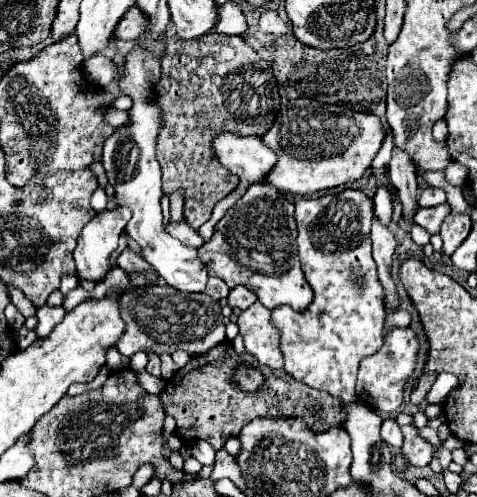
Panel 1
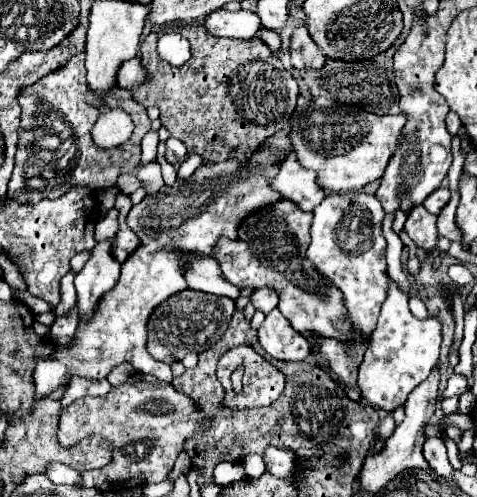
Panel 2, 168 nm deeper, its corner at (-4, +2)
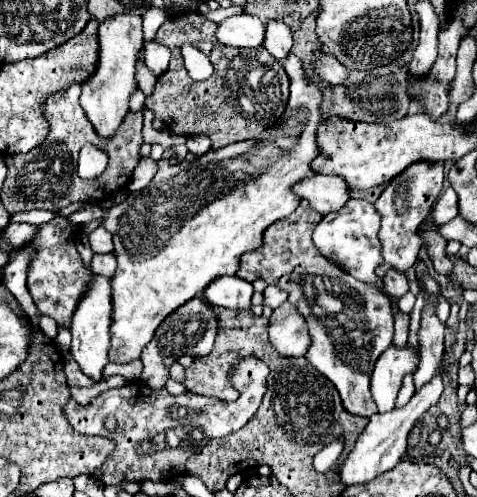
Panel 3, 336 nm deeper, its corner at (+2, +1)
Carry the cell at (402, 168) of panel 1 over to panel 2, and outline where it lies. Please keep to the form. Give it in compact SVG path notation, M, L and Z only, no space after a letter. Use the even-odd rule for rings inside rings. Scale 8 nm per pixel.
M418 206L410 210L410 216L404 224L408 236L424 250L434 250L436 248L436 238L438 238L438 230L436 230L436 216L430 216L430 212L426 212L426 208Z

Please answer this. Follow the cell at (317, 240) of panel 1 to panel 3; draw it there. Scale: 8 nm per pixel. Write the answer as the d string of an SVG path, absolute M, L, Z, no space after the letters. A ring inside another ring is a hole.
M352 199L346 203L342 211L326 215L316 225L314 245L324 257L328 257L330 261L336 261L336 265L340 265L352 277L366 281L366 283L374 283L380 289L384 289L384 283L380 283L380 279L376 277L376 267L382 263L378 229L380 229L380 215L376 213L374 205L364 199Z

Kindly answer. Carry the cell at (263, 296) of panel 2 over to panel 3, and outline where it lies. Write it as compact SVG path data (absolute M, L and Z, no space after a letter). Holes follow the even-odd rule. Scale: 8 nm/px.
M270 285L270 287L264 291L264 305L272 307L272 309L276 309L278 305L282 305L286 299L288 299L288 291L282 291L282 289L278 289L278 287L272 287L272 285Z

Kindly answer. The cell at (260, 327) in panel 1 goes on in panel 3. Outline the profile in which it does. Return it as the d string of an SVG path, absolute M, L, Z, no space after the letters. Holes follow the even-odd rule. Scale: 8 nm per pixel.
M288 301L276 307L270 317L270 343L284 357L302 357L308 353L310 339L304 317L300 317L296 307Z

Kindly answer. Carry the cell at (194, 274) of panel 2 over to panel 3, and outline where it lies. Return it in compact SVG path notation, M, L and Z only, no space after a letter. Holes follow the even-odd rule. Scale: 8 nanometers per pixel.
M218 277L204 289L204 297L216 305L226 309L250 309L252 307L252 283L240 277Z

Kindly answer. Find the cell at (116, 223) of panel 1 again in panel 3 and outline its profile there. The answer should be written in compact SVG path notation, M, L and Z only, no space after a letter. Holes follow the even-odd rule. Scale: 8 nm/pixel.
M94 275L86 295L80 299L74 319L72 319L72 347L70 353L74 355L76 363L80 365L80 371L94 381L100 381L104 375L104 367L110 363L108 359L108 345L110 345L110 323L112 323L112 289L110 279L102 275Z

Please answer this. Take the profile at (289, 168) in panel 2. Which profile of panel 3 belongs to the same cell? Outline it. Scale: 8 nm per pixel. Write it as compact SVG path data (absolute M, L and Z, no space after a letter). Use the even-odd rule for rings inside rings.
M314 175L294 185L294 193L306 199L318 213L332 213L350 201L350 191L340 175Z

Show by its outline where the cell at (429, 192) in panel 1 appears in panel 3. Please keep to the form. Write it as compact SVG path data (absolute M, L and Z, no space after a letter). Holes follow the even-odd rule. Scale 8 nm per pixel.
M446 189L436 207L434 207L434 219L436 223L446 223L446 221L452 221L452 217L458 215L458 197L456 197L456 191L454 189Z

